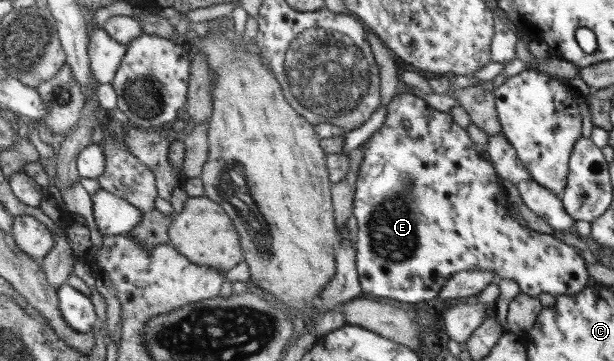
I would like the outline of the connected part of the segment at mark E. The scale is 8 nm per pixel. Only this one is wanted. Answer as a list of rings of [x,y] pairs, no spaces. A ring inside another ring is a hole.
[[[402,95],[394,97],[388,105],[387,120],[385,124],[365,143],[364,162],[360,163],[357,178],[357,191],[354,207],[354,217],[357,219],[358,237],[356,239],[356,262],[361,285],[366,293],[372,293],[377,299],[395,299],[403,303],[415,304],[419,301],[429,301],[436,297],[443,289],[444,283],[458,271],[489,270],[497,279],[508,278],[517,283],[520,292],[537,298],[541,293],[549,295],[573,295],[581,291],[589,281],[589,274],[581,257],[577,255],[573,247],[566,245],[551,234],[539,233],[528,227],[523,228],[507,211],[509,202],[505,196],[505,190],[494,168],[487,161],[483,161],[475,149],[469,137],[460,125],[455,125],[447,113],[437,113],[435,109],[427,107],[427,103],[415,95]]]

